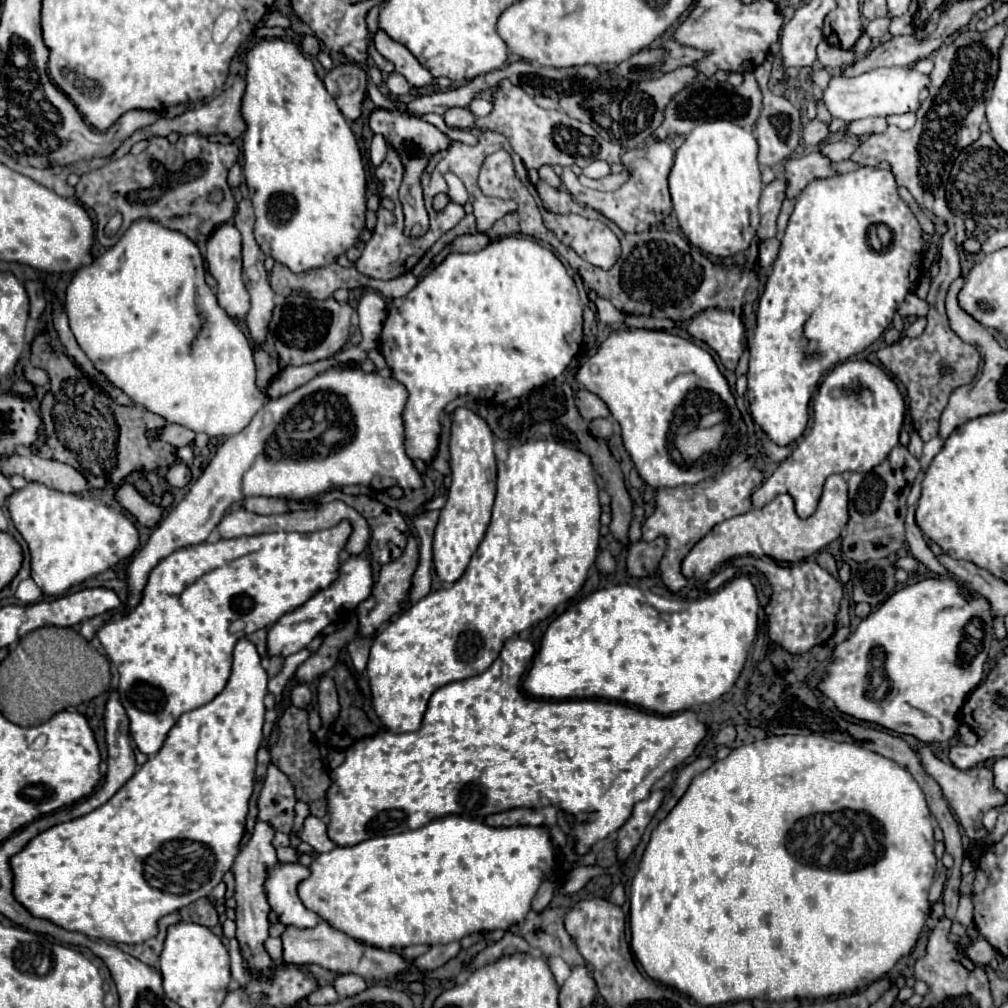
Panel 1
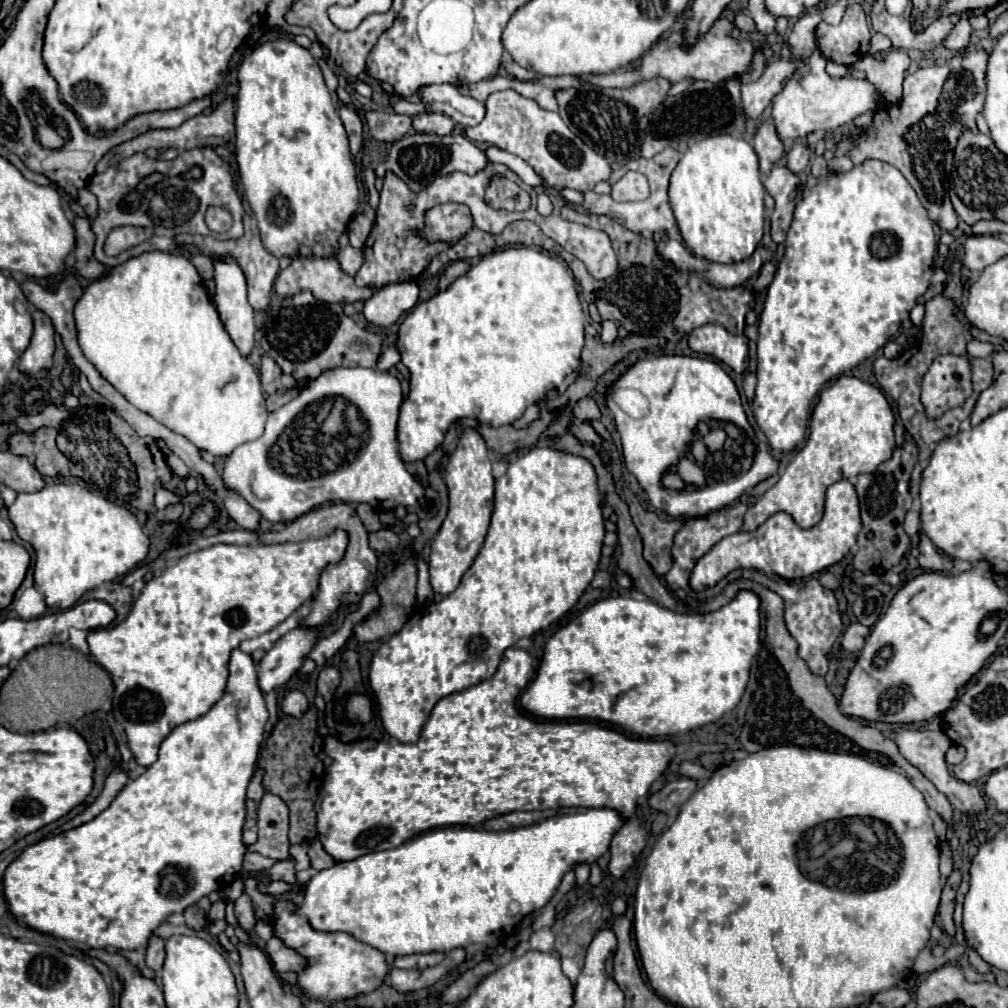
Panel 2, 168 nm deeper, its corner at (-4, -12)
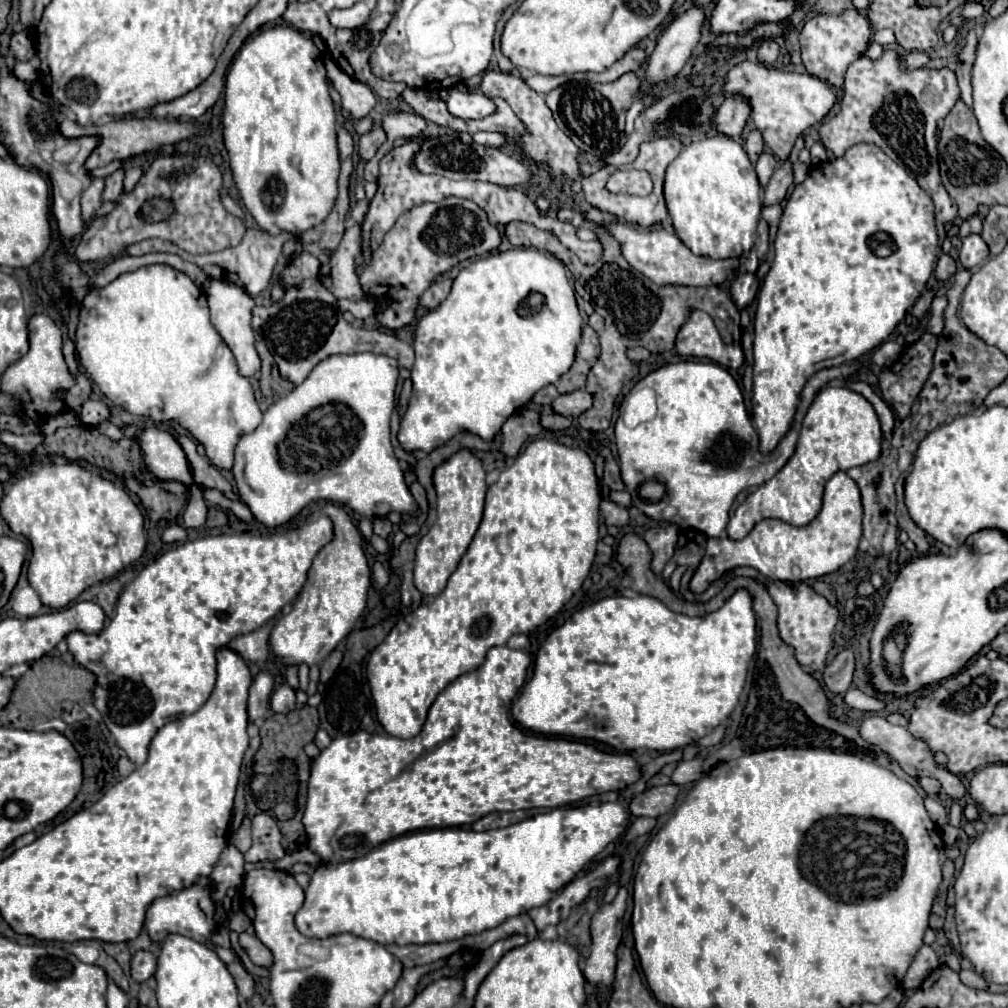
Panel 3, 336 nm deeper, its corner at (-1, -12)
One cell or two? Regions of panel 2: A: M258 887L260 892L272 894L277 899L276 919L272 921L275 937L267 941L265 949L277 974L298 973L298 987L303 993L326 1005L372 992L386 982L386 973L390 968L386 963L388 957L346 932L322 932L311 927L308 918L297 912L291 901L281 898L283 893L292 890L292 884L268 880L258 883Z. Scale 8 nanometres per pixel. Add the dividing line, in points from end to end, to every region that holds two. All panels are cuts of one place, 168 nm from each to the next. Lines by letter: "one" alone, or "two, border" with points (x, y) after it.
A: two, border (275, 937), (278, 937), (288, 947), (292, 947), (308, 961), (308, 965), (298, 973)

